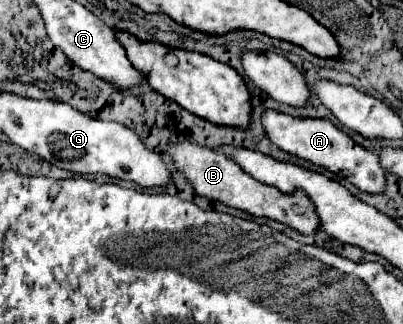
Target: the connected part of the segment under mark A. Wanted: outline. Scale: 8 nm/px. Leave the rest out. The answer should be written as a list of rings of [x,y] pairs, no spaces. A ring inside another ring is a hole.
[[[266,110],[262,116],[264,130],[268,138],[282,148],[284,152],[298,156],[302,160],[308,160],[316,166],[322,166],[340,178],[346,178],[354,184],[358,184],[358,190],[368,194],[382,194],[386,192],[386,172],[380,166],[380,158],[372,154],[370,150],[358,146],[348,134],[338,130],[330,120],[314,120],[314,118],[292,118],[288,114]]]

